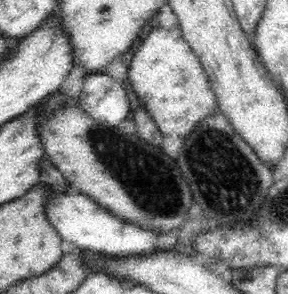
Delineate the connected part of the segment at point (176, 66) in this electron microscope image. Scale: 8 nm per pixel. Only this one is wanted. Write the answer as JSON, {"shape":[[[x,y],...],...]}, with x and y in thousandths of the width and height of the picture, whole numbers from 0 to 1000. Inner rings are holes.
{"shape":[[[618,82],[590,99],[538,88],[507,109],[444,231],[448,282],[476,340],[503,354],[503,371],[569,463],[649,463],[694,415],[760,374],[708,228],[635,129]]]}

